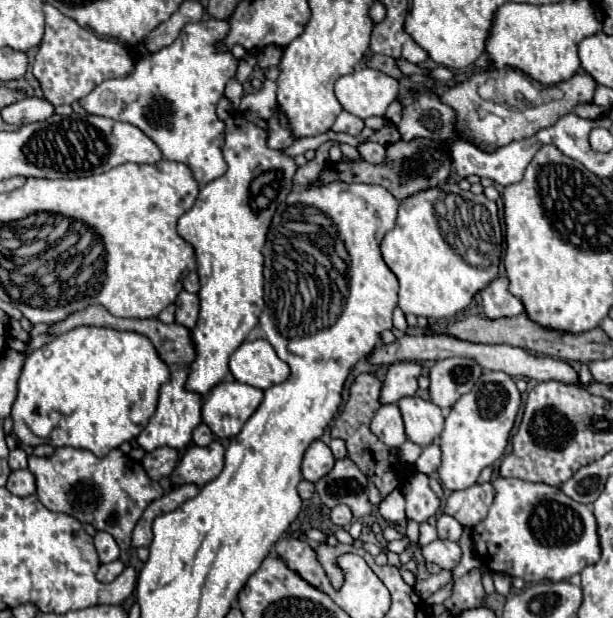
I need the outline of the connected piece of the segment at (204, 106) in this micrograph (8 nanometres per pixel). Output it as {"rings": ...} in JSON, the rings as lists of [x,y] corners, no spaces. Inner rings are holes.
{"rings":[[[203,20],[195,24],[183,26],[181,34],[171,46],[165,46],[163,50],[149,54],[147,58],[141,58],[133,70],[131,76],[127,78],[113,78],[103,84],[99,84],[87,98],[81,98],[79,104],[89,112],[97,116],[105,116],[111,120],[121,120],[137,126],[143,130],[161,150],[163,158],[175,160],[175,162],[185,162],[193,174],[195,180],[203,186],[219,176],[225,174],[227,164],[223,160],[221,148],[223,148],[223,122],[215,114],[215,106],[223,96],[225,84],[229,78],[235,76],[237,70],[237,60],[233,58],[231,52],[219,54],[215,52],[215,42],[225,38],[229,26],[225,20]]]}

